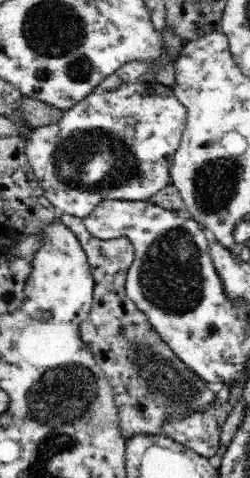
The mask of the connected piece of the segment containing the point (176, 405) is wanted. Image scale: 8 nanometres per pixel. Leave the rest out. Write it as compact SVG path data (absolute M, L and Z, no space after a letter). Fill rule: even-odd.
M66 213L59 214L59 220L65 223L88 254L90 270L93 273L93 305L88 318L80 324L82 341L88 344L90 352L100 365L106 380L110 383L119 416L119 426L125 440L136 436L164 436L164 424L170 420L182 420L196 412L202 412L213 406L216 388L204 378L190 370L172 347L153 329L153 325L140 307L133 302L125 290L129 268L134 260L134 247L129 238L100 239L90 234L85 221Z

